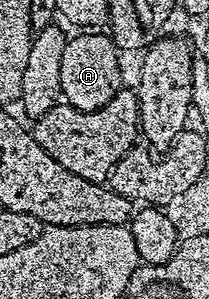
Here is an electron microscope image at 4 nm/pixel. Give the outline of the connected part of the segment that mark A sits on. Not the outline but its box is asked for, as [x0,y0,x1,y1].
[60,30,123,112]

